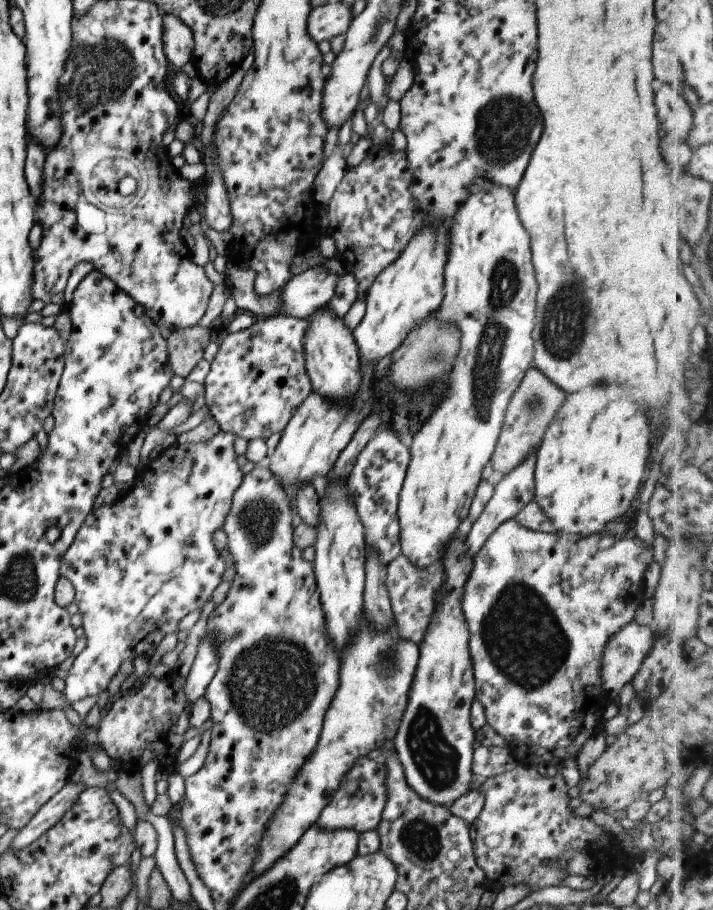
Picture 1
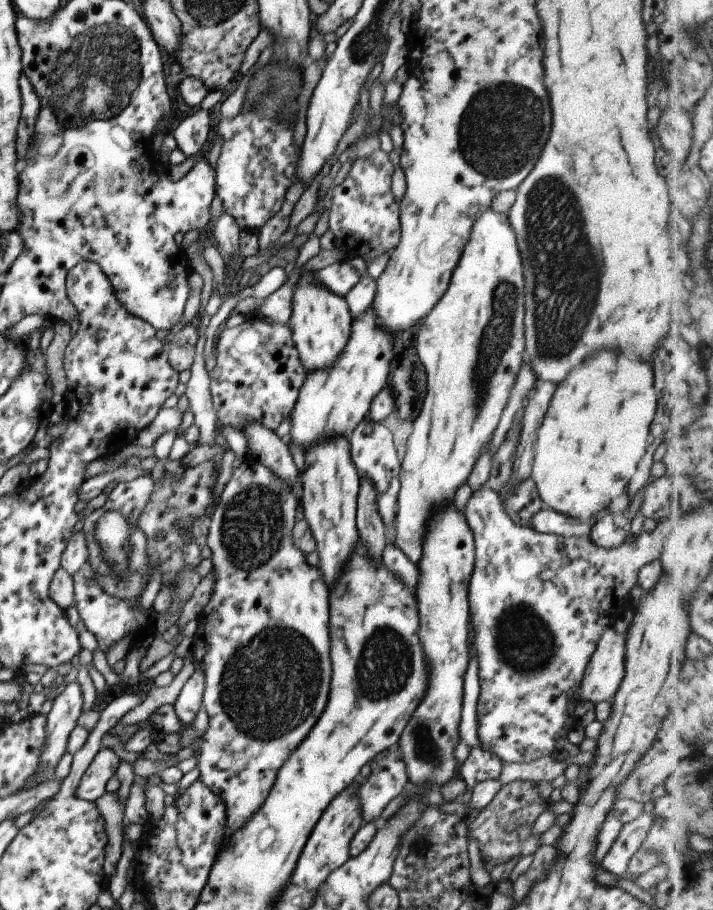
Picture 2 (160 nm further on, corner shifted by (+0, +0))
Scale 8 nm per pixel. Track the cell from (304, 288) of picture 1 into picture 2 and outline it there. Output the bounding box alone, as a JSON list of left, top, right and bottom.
[310,260,360,298]

